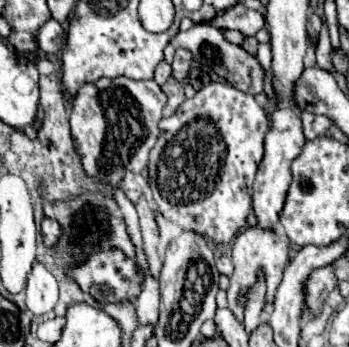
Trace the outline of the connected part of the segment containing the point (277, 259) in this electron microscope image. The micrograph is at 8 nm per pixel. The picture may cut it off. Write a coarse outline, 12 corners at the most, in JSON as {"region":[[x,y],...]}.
{"region":[[246,227],[232,245],[228,307],[242,321],[244,293],[264,267],[272,303],[288,265],[274,229]]}

